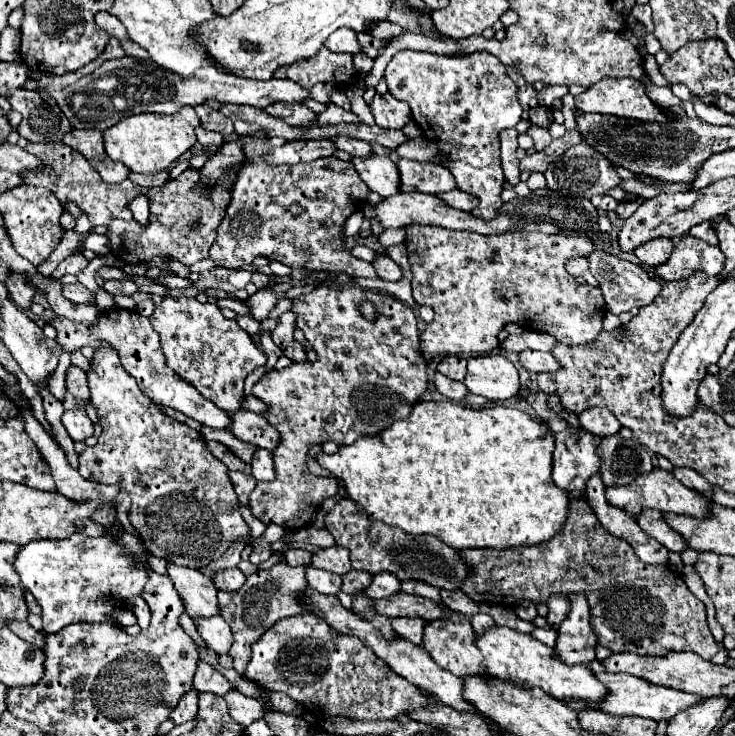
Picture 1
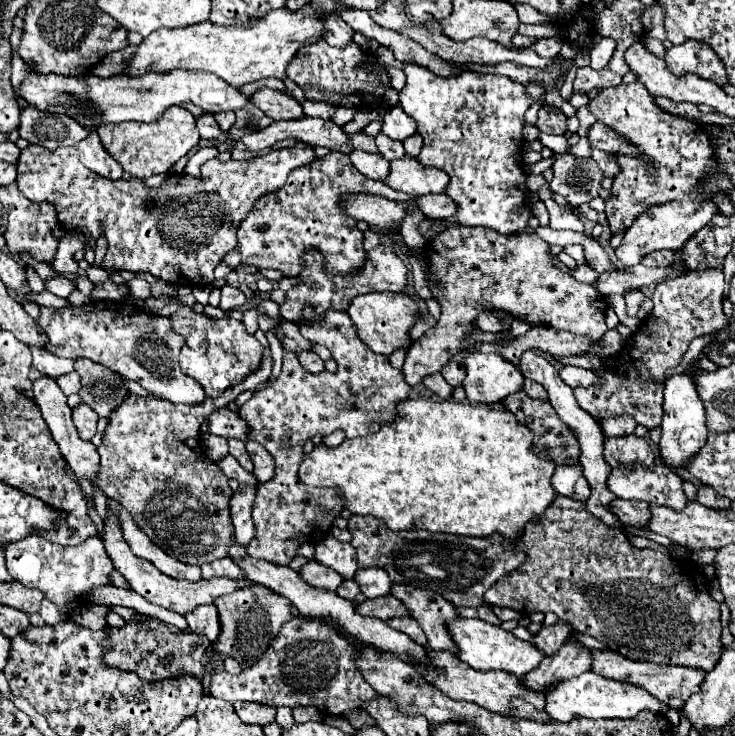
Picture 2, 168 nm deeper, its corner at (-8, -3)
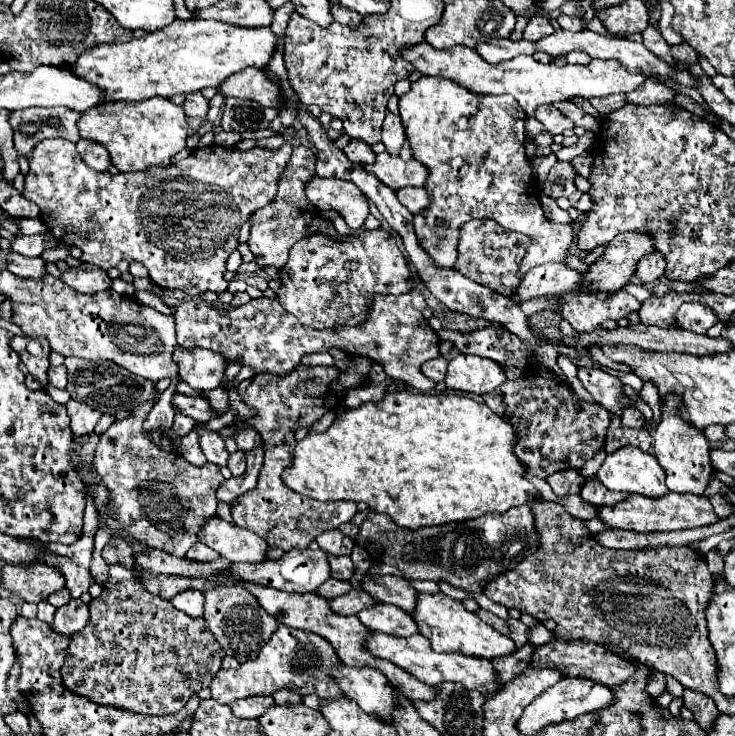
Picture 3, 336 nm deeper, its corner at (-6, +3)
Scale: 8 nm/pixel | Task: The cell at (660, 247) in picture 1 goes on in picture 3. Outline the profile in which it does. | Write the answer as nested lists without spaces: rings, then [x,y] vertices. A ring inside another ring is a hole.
[[[650,252],[640,258],[636,266],[636,276],[644,284],[654,284],[658,282],[660,276],[664,276],[664,266],[666,266],[666,258],[660,252]]]

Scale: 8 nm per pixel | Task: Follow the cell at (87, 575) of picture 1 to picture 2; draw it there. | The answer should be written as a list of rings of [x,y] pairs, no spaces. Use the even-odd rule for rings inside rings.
[[[26,536],[24,540],[16,540],[16,544],[4,544],[4,558],[8,564],[8,572],[14,580],[22,582],[24,586],[34,586],[46,594],[50,602],[54,602],[62,612],[64,618],[68,616],[70,598],[66,592],[74,596],[84,596],[88,590],[110,584],[108,574],[112,572],[112,560],[108,560],[106,548],[98,536],[88,538],[80,546],[64,548],[60,544],[52,544],[42,536]]]

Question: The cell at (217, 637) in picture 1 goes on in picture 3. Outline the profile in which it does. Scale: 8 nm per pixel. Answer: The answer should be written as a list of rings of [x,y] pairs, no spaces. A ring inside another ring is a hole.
[[[198,590],[182,592],[182,594],[178,594],[178,598],[172,598],[170,602],[174,604],[174,608],[182,610],[190,618],[202,618],[204,616],[204,594]]]

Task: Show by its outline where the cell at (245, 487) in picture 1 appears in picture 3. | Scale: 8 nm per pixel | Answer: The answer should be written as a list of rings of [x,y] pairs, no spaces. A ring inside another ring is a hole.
[[[200,430],[200,448],[208,462],[216,466],[226,466],[228,464],[228,450],[224,446],[224,440],[220,438],[218,432],[212,430]]]

